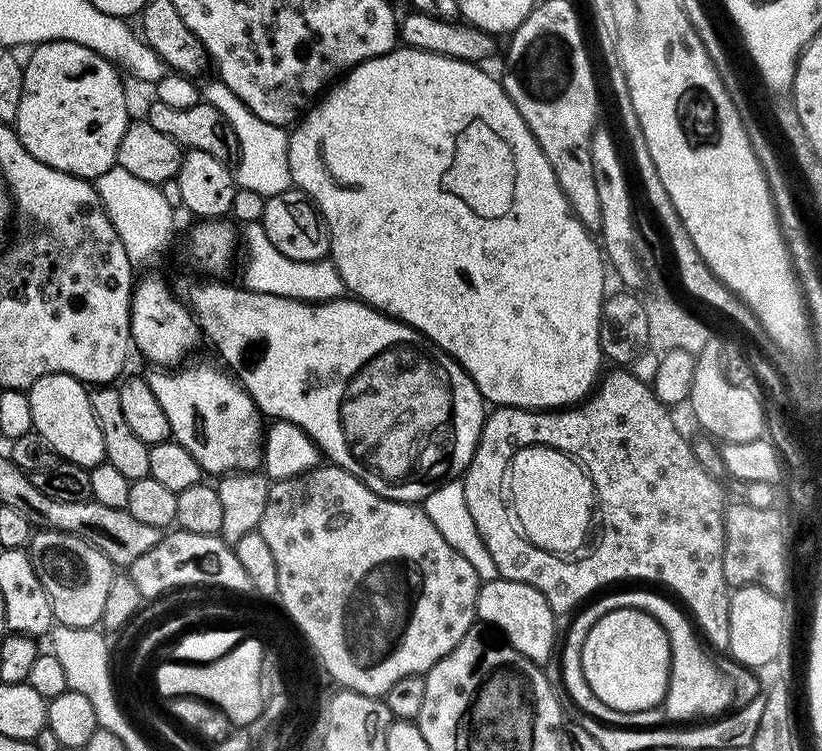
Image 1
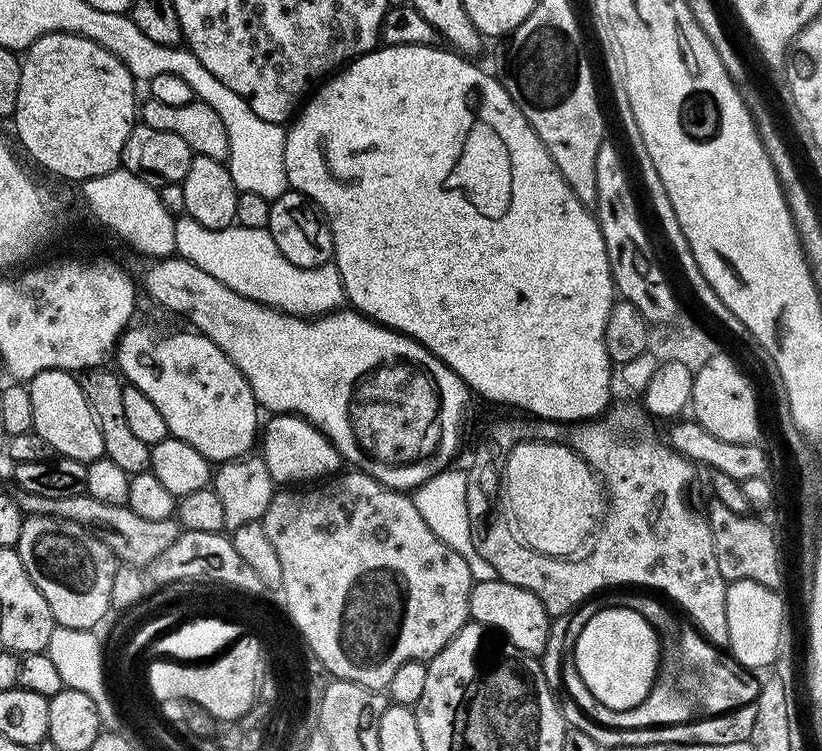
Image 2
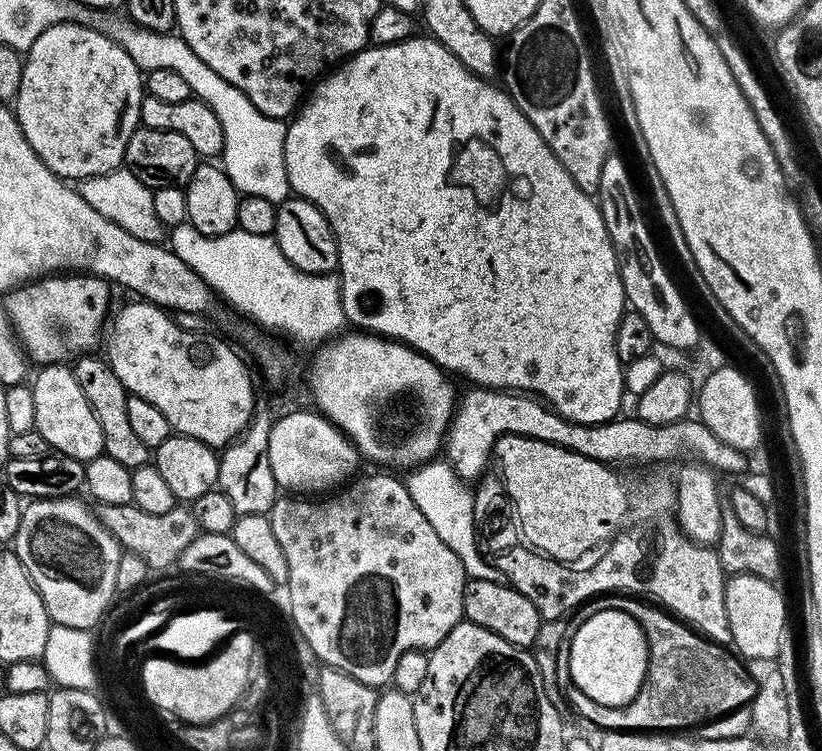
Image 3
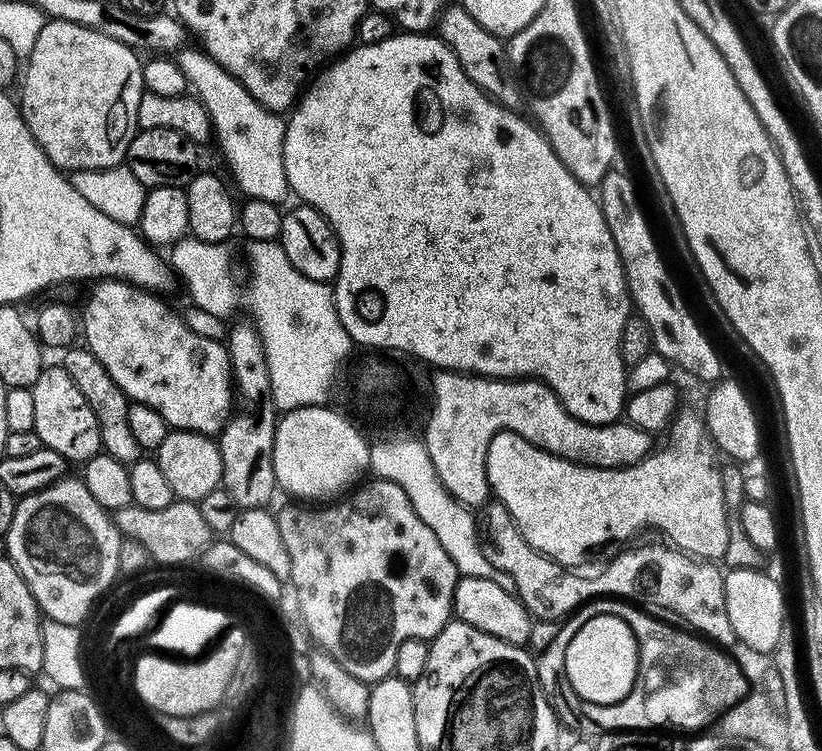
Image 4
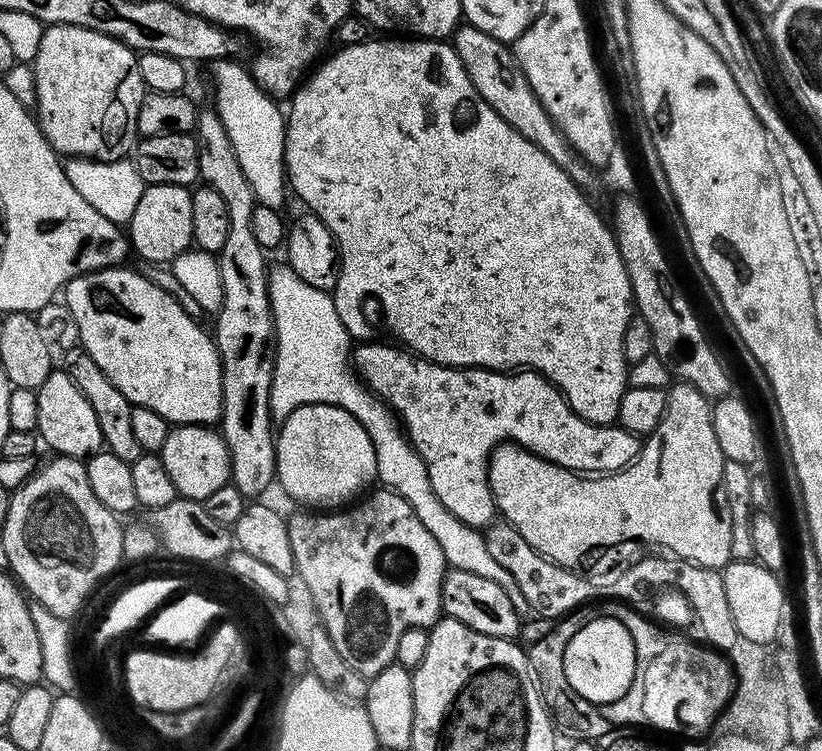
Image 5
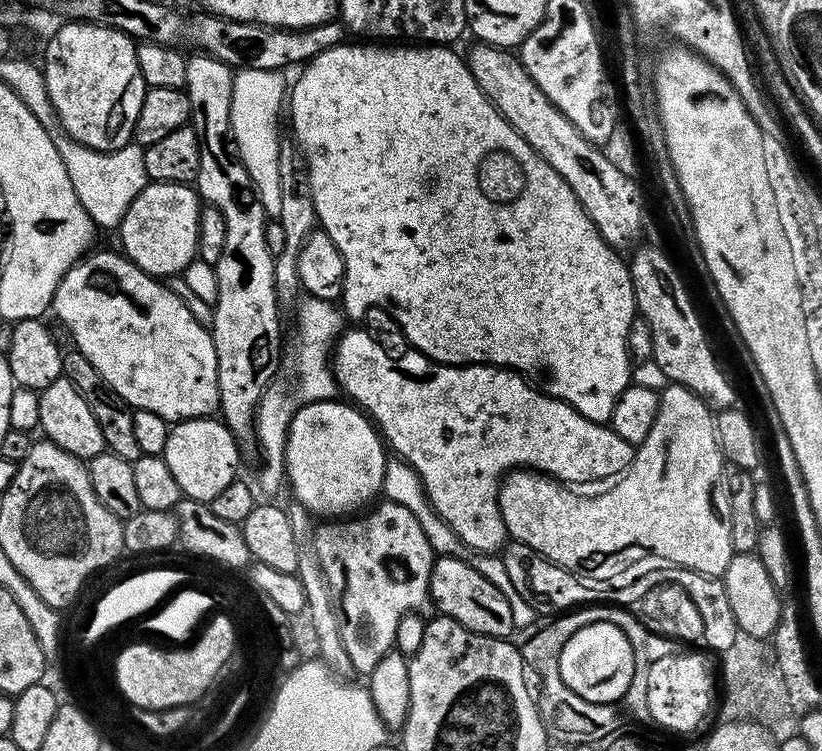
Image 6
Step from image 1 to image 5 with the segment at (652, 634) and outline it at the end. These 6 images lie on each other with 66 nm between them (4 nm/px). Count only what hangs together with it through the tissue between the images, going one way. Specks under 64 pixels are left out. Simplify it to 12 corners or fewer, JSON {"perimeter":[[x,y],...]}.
{"perimeter":[[598,617],[565,648],[569,686],[597,706],[638,676],[630,633]]}

